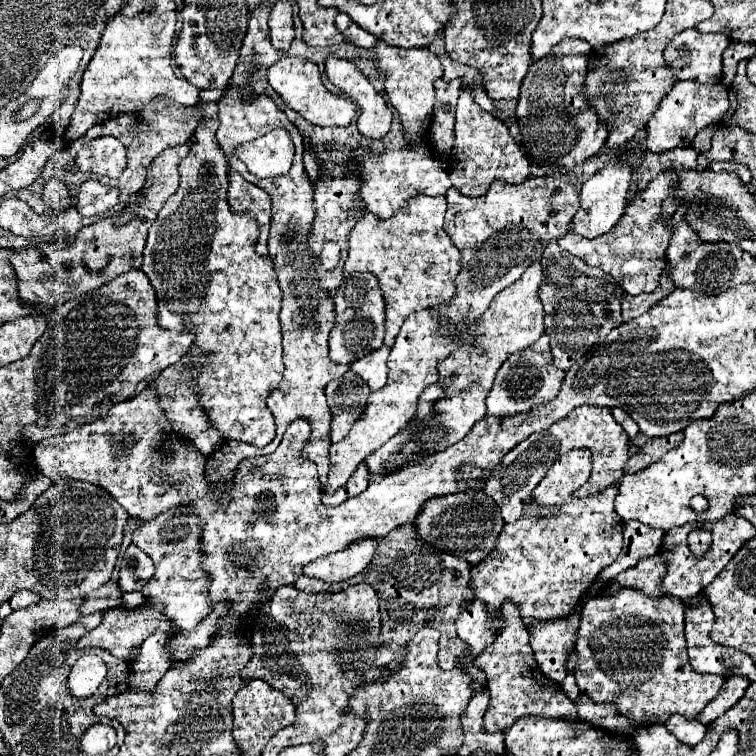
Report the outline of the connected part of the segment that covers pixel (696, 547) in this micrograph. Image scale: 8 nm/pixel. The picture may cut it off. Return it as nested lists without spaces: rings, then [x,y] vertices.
[[[691,530],[689,542],[691,542],[693,552],[703,554],[703,552],[709,548],[709,544],[711,544],[711,534],[705,532],[705,530]]]

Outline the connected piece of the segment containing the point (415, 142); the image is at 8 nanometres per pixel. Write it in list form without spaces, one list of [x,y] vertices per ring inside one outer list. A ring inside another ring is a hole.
[[[381,40],[373,50],[375,66],[381,74],[385,74],[385,90],[389,90],[389,102],[397,110],[403,126],[403,138],[407,146],[421,146],[423,136],[429,130],[435,104],[433,82],[443,76],[443,66],[429,48],[399,48]]]

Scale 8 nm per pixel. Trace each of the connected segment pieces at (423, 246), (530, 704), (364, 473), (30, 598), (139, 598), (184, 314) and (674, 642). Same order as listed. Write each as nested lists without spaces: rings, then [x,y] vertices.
[[[413,196],[397,214],[383,220],[367,212],[349,232],[349,256],[345,262],[345,276],[353,272],[371,272],[379,278],[387,304],[385,342],[379,350],[351,362],[351,370],[359,374],[371,390],[379,390],[387,382],[389,346],[403,320],[411,314],[449,302],[455,294],[455,276],[461,270],[461,252],[443,230],[443,214],[447,208],[445,196]]]
[[[507,602],[501,608],[505,628],[495,638],[491,646],[485,648],[481,656],[475,658],[475,664],[487,674],[487,690],[491,694],[489,710],[485,714],[485,728],[489,732],[495,730],[507,730],[519,716],[525,714],[537,714],[543,718],[573,718],[577,716],[575,704],[565,696],[561,686],[547,680],[545,674],[539,670],[533,650],[529,646],[529,632],[523,624],[523,618],[519,616],[519,610],[515,604]]]
[[[359,464],[357,470],[351,474],[345,490],[347,490],[349,496],[357,496],[367,488],[367,484],[369,484],[369,470],[367,470],[365,464]]]
[[[19,590],[19,592],[15,592],[15,594],[11,596],[9,604],[11,604],[11,608],[13,608],[13,610],[19,610],[19,608],[27,608],[27,606],[35,604],[37,600],[41,600],[41,596],[37,596],[35,592],[29,592],[29,590]]]
[[[127,592],[121,596],[121,606],[125,608],[139,608],[139,604],[145,602],[145,596],[141,592]]]
[[[199,102],[197,108],[201,110],[201,118],[191,136],[191,152],[179,164],[179,188],[175,196],[163,204],[157,220],[149,228],[141,270],[149,276],[153,288],[157,290],[159,326],[177,332],[193,332],[193,344],[211,354],[203,360],[201,374],[193,380],[193,384],[199,386],[201,406],[209,412],[213,426],[229,440],[243,440],[263,448],[275,436],[273,416],[265,406],[265,398],[271,390],[279,388],[283,378],[279,326],[281,288],[275,280],[271,260],[255,254],[255,242],[259,238],[255,218],[245,212],[233,212],[227,204],[229,160],[215,140],[215,130],[219,128],[217,102]]]
[[[623,590],[609,598],[591,598],[581,612],[579,640],[577,640],[577,664],[575,680],[581,692],[589,694],[595,702],[611,702],[621,714],[629,716],[633,722],[649,722],[651,716],[665,720],[671,714],[683,714],[687,720],[697,718],[697,714],[719,694],[725,678],[715,674],[699,674],[691,668],[687,660],[685,630],[683,630],[683,602],[673,596],[651,598],[643,592]]]

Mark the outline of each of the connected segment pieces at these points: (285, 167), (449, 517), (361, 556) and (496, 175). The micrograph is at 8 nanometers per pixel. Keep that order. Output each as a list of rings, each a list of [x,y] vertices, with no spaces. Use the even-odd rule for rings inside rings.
[[[275,130],[244,143],[235,150],[235,154],[255,176],[279,176],[289,172],[295,148],[285,130]]]
[[[463,492],[455,494],[455,504],[425,504],[415,520],[419,536],[433,544],[435,548],[465,558],[471,566],[479,564],[495,550],[495,540],[503,530],[505,522],[501,518],[499,506],[483,492]]]
[[[375,538],[359,540],[341,552],[327,554],[319,560],[313,560],[311,564],[307,564],[307,568],[303,568],[303,574],[321,578],[325,582],[349,580],[371,562],[377,544],[379,544],[379,540],[375,540]]]
[[[471,84],[461,88],[461,96],[457,102],[457,120],[455,120],[455,146],[453,146],[451,154],[447,156],[447,162],[449,162],[449,178],[451,178],[453,188],[459,190],[463,196],[471,196],[471,198],[483,196],[489,190],[489,184],[493,180],[505,180],[509,184],[521,184],[531,174],[531,162],[529,162],[527,154],[523,152],[523,146],[517,144],[509,136],[509,130],[501,120],[493,118],[489,112],[479,108],[479,104],[475,102],[475,96],[473,96]]]

